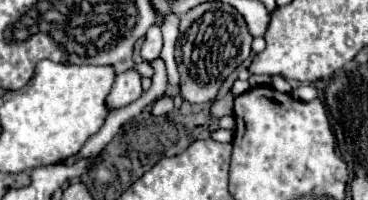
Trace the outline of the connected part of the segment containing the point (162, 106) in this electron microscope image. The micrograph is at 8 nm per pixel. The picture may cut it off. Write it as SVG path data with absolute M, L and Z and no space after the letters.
M162 97L162 99L158 99L158 101L154 103L152 115L166 115L166 113L170 113L172 109L174 109L172 99L170 99L170 97Z

